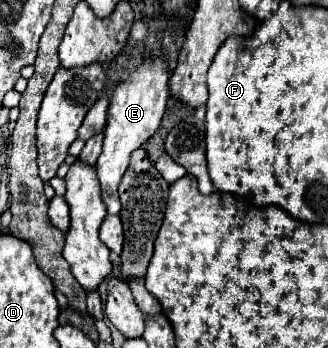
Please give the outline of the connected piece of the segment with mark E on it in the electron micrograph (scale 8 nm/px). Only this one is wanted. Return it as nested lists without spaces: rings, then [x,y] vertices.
[[[162,57],[146,59],[130,77],[128,81],[120,83],[112,95],[110,107],[108,107],[108,121],[106,121],[106,137],[102,153],[96,161],[98,179],[102,185],[102,201],[106,203],[106,209],[110,215],[120,213],[120,199],[118,199],[118,183],[122,181],[122,175],[126,173],[126,167],[130,165],[130,153],[144,145],[152,137],[152,129],[158,129],[166,101],[170,97],[168,89],[168,67]]]

